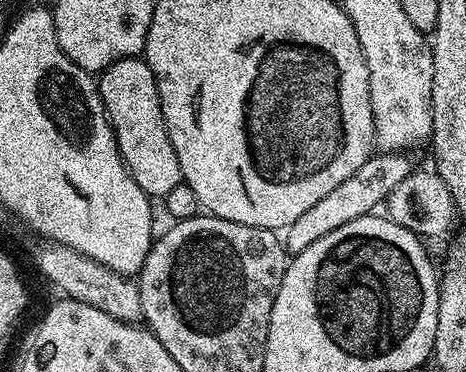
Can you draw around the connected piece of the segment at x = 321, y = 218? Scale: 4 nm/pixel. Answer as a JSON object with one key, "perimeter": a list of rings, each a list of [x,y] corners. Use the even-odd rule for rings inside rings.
{"perimeter":[[[382,152],[377,156],[371,156],[355,174],[348,176],[348,180],[344,180],[344,184],[332,188],[332,192],[328,192],[328,196],[324,196],[324,200],[312,204],[312,208],[308,208],[308,212],[304,212],[304,216],[300,216],[293,224],[286,227],[284,245],[287,251],[291,255],[299,254],[317,238],[328,236],[328,232],[357,218],[367,217],[373,211],[370,209],[377,202],[385,203],[389,194],[396,188],[396,184],[404,180],[412,171],[412,165],[406,158],[409,157],[402,152]]]}

